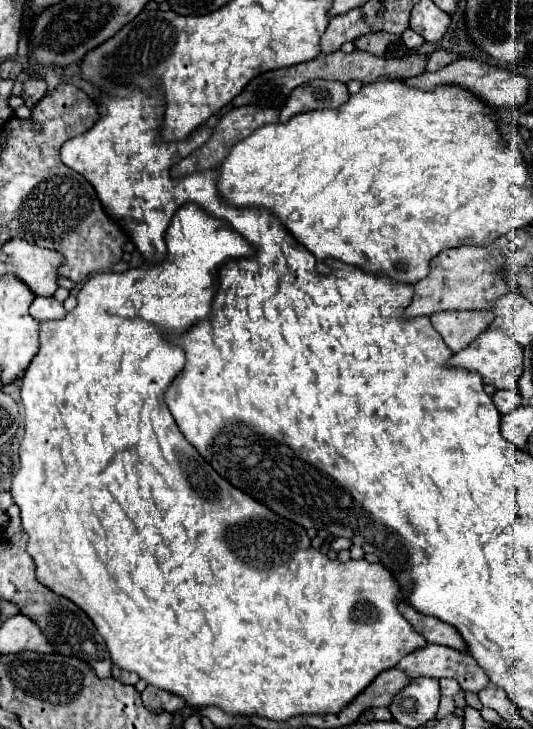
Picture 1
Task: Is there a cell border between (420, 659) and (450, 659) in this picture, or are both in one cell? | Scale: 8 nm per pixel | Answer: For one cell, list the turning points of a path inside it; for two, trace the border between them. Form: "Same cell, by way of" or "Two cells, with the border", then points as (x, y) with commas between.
Same cell, by way of (440, 651), (452, 654)

